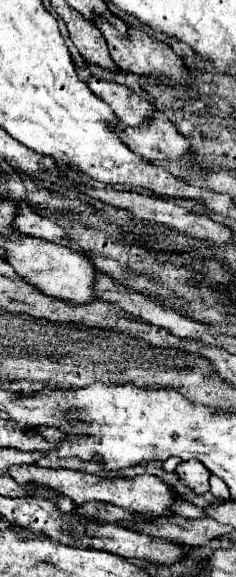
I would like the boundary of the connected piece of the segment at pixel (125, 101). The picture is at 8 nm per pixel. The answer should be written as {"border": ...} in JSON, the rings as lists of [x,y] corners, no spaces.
{"border":[[[96,75],[88,77],[88,87],[92,89],[92,93],[96,97],[100,97],[104,103],[110,105],[112,113],[126,125],[140,125],[146,121],[146,117],[156,109],[150,101],[138,97],[136,93],[132,93],[130,89],[126,89],[124,85],[100,79]]]}

